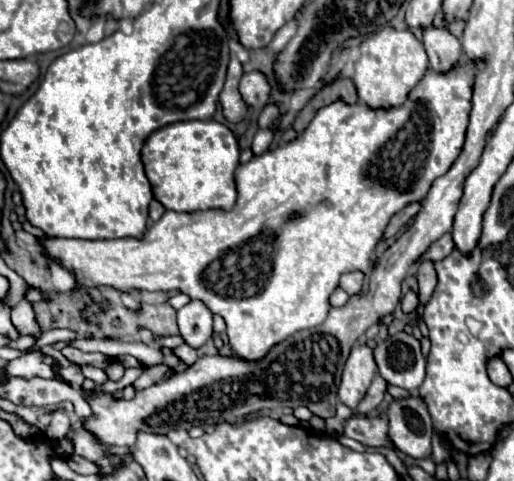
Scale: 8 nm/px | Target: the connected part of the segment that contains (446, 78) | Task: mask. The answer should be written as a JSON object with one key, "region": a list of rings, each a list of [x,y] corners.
{"region":[[[462,58],[452,70],[448,72],[436,72],[432,68],[426,70],[426,74],[422,76],[422,80],[410,90],[406,102],[402,106],[396,108],[368,108],[364,102],[356,102],[356,104],[346,104],[344,100],[334,100],[332,104],[320,108],[316,112],[316,116],[312,118],[312,122],[308,124],[308,128],[298,134],[292,142],[280,144],[274,150],[268,150],[260,156],[254,156],[250,162],[240,164],[234,172],[234,182],[236,182],[236,204],[230,212],[224,210],[204,210],[204,212],[166,212],[158,222],[154,222],[148,232],[144,232],[142,238],[118,238],[118,240],[76,240],[76,238],[52,238],[52,240],[40,240],[44,244],[44,248],[48,250],[48,254],[52,256],[52,262],[58,262],[62,266],[66,266],[68,270],[72,270],[78,278],[78,284],[82,286],[112,286],[116,290],[130,290],[130,288],[138,288],[138,290],[164,290],[164,292],[184,292],[188,294],[192,300],[200,300],[208,306],[208,310],[220,314],[226,322],[228,328],[228,338],[230,338],[230,346],[234,356],[244,356],[244,360],[258,360],[260,356],[264,356],[264,352],[268,352],[268,348],[272,348],[272,344],[278,344],[280,340],[286,340],[288,336],[292,336],[298,330],[304,328],[314,328],[318,324],[322,324],[328,316],[330,310],[330,294],[334,292],[334,288],[338,286],[338,280],[344,272],[352,272],[352,270],[362,270],[366,272],[370,266],[370,258],[372,258],[372,250],[378,244],[378,240],[384,234],[384,228],[388,226],[388,220],[400,212],[406,204],[416,202],[416,200],[424,200],[424,196],[428,194],[428,188],[432,186],[432,182],[442,176],[444,172],[448,172],[448,168],[454,164],[456,156],[460,154],[460,148],[464,144],[464,134],[466,134],[466,126],[468,126],[468,114],[472,108],[472,84],[474,84],[474,76],[484,68],[482,60],[468,60]]]}

